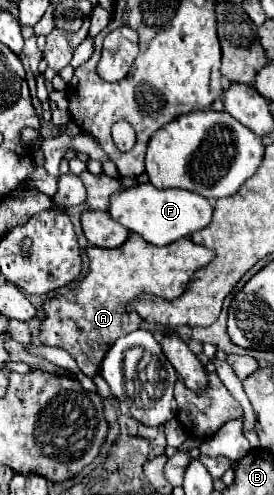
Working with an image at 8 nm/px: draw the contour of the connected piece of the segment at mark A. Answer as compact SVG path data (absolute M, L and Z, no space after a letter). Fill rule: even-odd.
M130 234L122 246L112 250L86 246L86 254L90 258L90 272L72 290L74 304L64 304L64 296L44 302L46 320L42 322L40 340L44 346L64 348L78 362L78 368L90 378L98 374L100 364L114 340L140 327L140 316L135 312L126 312L130 300L142 292L156 294L164 300L178 298L186 290L194 270L208 264L216 256L214 250L194 244L190 238L174 240L166 246L152 246L136 234Z

